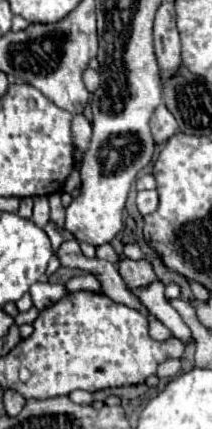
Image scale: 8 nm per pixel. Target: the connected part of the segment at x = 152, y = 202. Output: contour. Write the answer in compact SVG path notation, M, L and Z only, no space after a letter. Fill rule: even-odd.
M138 191L136 205L138 205L138 211L142 215L152 213L158 207L158 193L156 191Z

